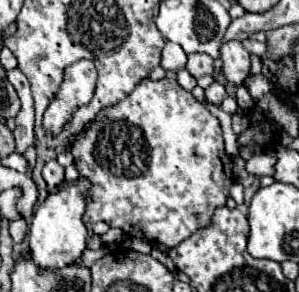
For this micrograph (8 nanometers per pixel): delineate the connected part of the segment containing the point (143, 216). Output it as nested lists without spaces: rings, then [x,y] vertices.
[[[142,80],[122,102],[98,112],[90,130],[82,132],[72,146],[76,166],[82,176],[94,182],[94,198],[86,206],[84,222],[106,222],[120,228],[128,238],[158,242],[168,248],[178,246],[198,228],[212,224],[214,210],[226,206],[234,182],[232,158],[224,150],[224,136],[216,116],[212,116],[176,80]]]

